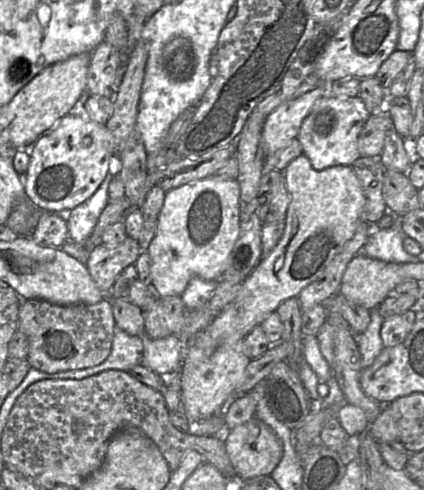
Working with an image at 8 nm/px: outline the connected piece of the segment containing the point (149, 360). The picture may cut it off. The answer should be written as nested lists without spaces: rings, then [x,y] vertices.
[[[176,335],[160,339],[143,336],[142,365],[158,375],[181,371],[182,340]]]

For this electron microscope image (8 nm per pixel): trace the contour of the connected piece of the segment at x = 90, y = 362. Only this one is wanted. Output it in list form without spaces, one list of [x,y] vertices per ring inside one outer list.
[[[110,298],[91,305],[59,305],[43,299],[26,299],[19,310],[17,329],[28,338],[26,359],[30,367],[57,373],[90,368],[104,362],[111,352],[115,326]]]

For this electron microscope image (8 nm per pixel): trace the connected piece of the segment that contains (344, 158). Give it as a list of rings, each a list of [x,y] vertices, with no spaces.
[[[326,94],[317,99],[303,120],[296,137],[312,167],[320,171],[337,165],[351,166],[361,157],[358,150],[358,136],[369,115],[358,97],[339,98]]]

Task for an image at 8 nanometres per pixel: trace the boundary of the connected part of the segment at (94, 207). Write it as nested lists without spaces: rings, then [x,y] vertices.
[[[115,156],[115,164],[112,165],[96,192],[86,201],[67,212],[68,241],[83,244],[89,238],[102,211],[109,202],[109,184],[113,176],[119,172],[120,158]]]

